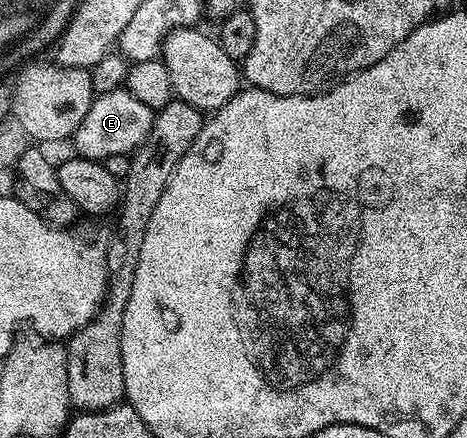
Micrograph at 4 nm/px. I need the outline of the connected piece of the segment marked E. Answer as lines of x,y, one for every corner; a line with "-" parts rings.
125,88
104,92
97,95
93,104
88,108
88,116
74,133
72,145
83,158
105,160
119,154
133,155
138,145
146,139
148,132
152,132
155,111
148,108
148,104
140,104
136,96

